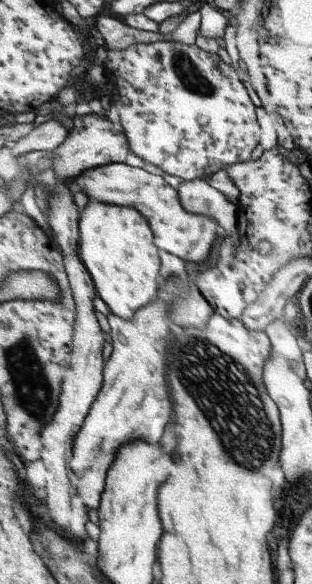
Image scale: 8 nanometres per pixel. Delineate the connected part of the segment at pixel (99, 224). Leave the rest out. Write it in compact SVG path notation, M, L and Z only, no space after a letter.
M91 200L82 211L79 228L79 256L93 277L97 295L107 304L110 313L132 320L140 307L156 295L160 259L146 220L134 207Z

